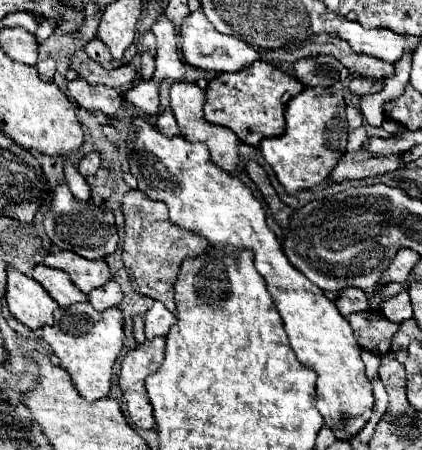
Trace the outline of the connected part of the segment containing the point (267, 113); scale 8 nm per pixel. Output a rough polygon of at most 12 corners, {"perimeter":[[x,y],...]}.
{"perimeter":[[256,60],[208,82],[204,118],[244,144],[284,134],[304,86]]}

